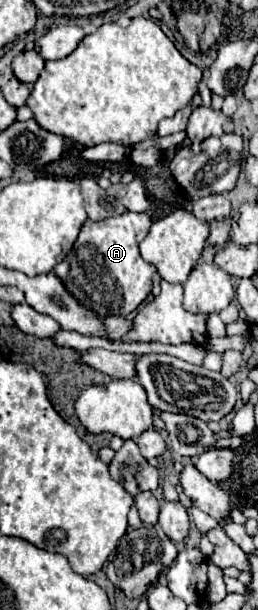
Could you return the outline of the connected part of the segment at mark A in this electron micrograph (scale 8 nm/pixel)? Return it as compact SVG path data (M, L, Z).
M123 212L101 222L87 220L73 250L53 272L85 308L99 316L129 316L153 290L153 274L157 270L139 254L139 244L149 234L149 228L151 218L143 212Z

